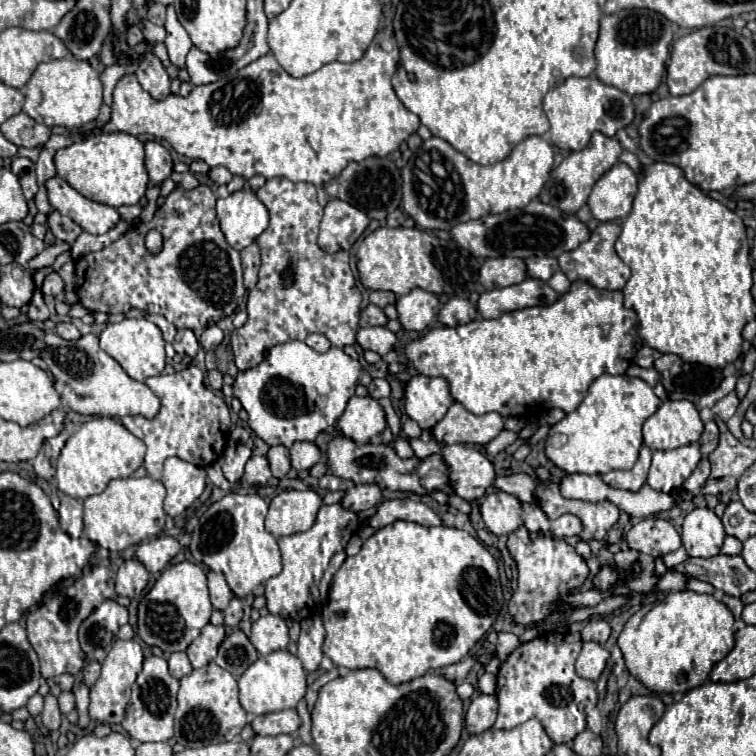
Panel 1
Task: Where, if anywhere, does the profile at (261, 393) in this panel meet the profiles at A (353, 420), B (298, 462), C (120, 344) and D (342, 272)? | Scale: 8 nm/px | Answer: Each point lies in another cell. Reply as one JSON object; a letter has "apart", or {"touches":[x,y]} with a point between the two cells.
{"A":{"touches":[344,410]},"B":{"touches":[301,440]},"C":"apart","D":{"touches":[286,342]}}

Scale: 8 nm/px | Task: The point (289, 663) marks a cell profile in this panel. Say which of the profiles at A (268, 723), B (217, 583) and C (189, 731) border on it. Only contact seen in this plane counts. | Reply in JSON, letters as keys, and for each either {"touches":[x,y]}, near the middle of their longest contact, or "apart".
{"A":{"touches":[277,710]},"B":"apart","C":{"touches":[239,699]}}

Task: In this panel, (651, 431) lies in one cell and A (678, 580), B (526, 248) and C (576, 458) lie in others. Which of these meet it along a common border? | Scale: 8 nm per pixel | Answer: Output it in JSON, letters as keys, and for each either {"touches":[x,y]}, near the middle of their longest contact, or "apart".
{"A":"apart","B":"apart","C":{"touches":[645,421]}}

